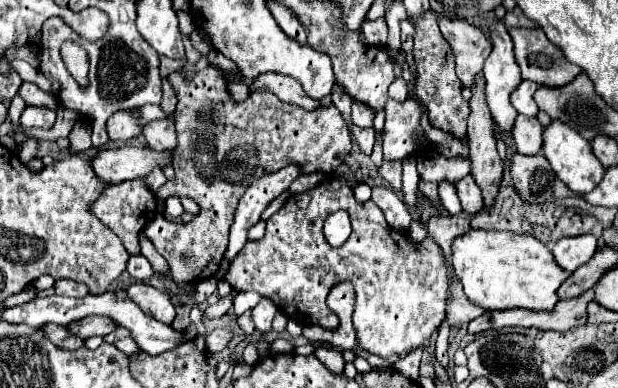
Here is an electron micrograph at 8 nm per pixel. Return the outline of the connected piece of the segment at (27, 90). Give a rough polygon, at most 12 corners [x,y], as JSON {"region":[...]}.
{"region":[[21,84],[19,96],[31,106],[57,108],[57,100],[37,84]]}

